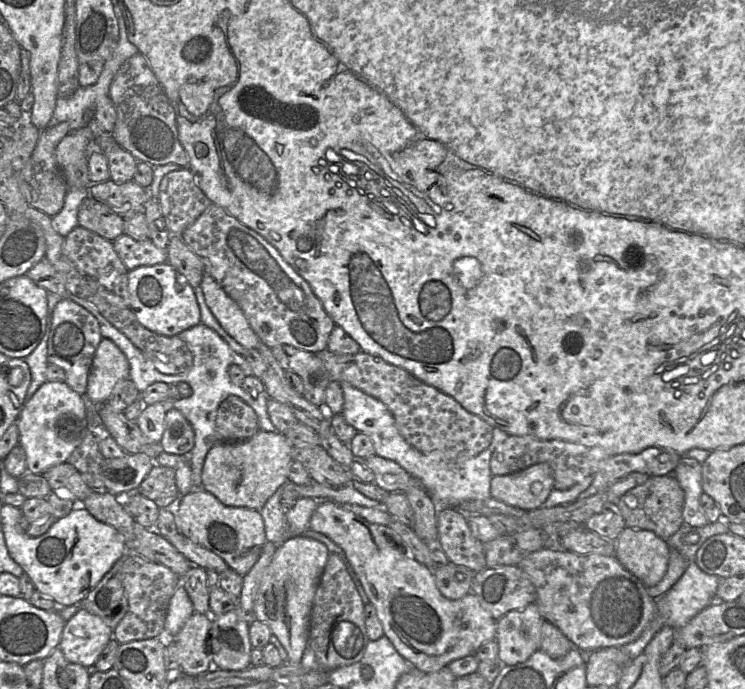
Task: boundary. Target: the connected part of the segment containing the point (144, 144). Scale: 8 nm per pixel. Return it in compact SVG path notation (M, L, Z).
M137 53L122 64L110 85L109 98L117 113L111 135L122 148L130 152L137 161L147 162L153 167L166 164L177 164L182 168L188 167L189 156L179 140L175 111L143 55Z

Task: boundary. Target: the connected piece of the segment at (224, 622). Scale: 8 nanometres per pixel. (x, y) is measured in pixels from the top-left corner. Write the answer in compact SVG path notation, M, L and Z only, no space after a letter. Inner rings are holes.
M240 607L212 617L209 639L213 667L242 671L251 666L249 615Z

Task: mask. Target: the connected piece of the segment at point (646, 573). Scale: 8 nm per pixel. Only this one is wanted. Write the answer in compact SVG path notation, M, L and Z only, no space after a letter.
M626 527L614 543L616 558L646 587L662 580L669 562L666 540L648 530Z

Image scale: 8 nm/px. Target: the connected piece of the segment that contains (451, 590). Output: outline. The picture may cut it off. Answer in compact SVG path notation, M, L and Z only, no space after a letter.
M449 562L432 571L437 588L447 599L458 600L471 592L475 572L469 568Z

